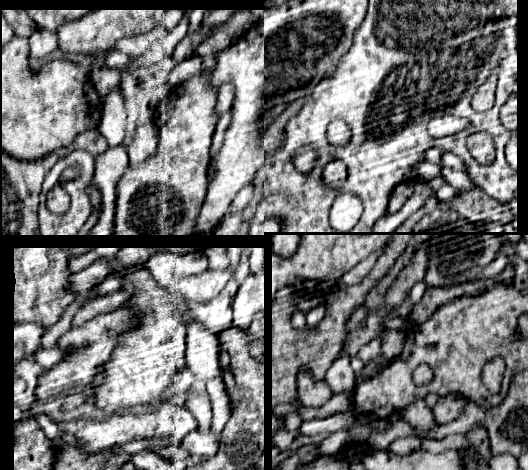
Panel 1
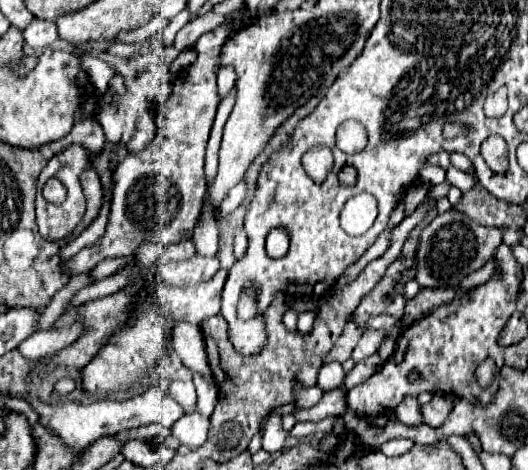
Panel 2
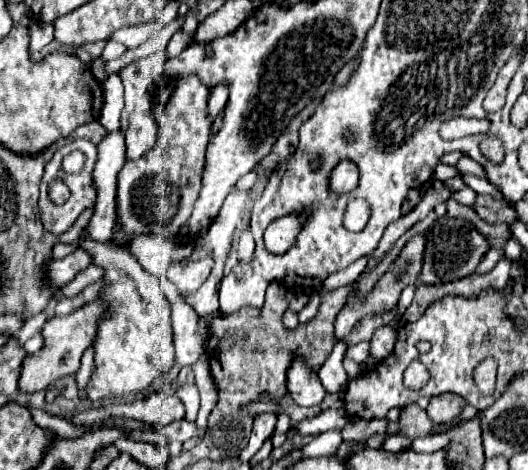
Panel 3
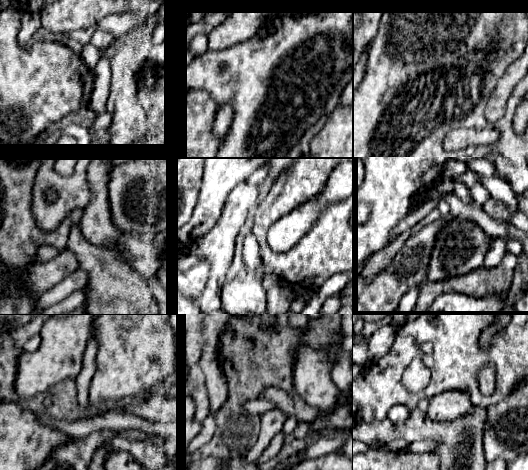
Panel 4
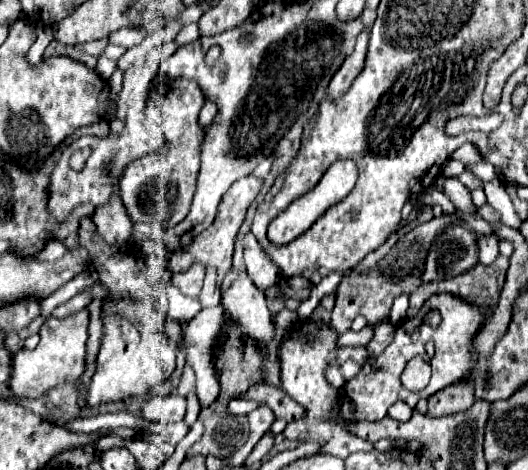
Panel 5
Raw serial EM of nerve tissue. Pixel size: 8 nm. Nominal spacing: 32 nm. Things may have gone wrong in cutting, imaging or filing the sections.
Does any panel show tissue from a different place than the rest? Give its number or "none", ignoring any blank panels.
none

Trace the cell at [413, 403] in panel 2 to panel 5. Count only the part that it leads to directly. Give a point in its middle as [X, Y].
[456, 443]

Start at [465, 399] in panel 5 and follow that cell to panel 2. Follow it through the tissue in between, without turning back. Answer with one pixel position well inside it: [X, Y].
[435, 415]

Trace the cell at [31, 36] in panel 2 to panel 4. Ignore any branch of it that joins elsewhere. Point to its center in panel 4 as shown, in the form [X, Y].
[31, 21]

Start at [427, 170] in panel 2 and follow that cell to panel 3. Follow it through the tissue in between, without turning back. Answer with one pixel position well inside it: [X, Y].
[444, 172]

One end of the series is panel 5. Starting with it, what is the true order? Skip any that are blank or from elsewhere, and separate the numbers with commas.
5, 4, 3, 1, 2

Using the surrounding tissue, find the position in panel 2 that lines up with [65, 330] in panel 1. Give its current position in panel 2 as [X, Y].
[52, 318]

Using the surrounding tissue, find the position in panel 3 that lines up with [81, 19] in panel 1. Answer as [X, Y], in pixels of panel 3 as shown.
[79, 10]

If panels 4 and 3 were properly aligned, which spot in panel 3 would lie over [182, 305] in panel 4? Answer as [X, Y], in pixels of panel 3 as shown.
[180, 303]

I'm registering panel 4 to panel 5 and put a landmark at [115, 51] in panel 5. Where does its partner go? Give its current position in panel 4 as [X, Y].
[103, 38]

